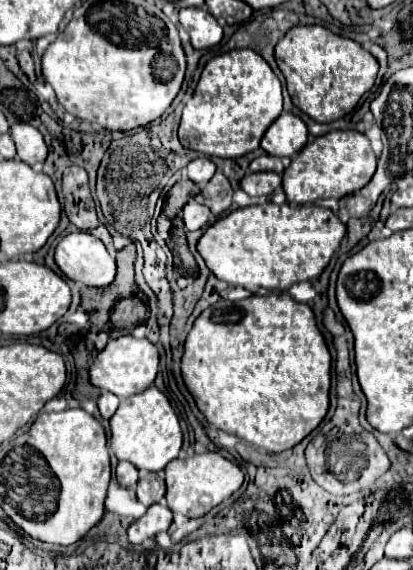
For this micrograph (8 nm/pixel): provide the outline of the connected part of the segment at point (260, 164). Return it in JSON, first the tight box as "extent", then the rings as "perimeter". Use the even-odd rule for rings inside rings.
{"extent":[249,154,283,174],"perimeter":[[[265,154],[265,156],[255,158],[255,160],[251,162],[249,170],[251,170],[251,172],[257,172],[257,170],[275,170],[277,174],[283,174],[283,164],[281,164],[279,158],[273,158],[273,156],[267,156],[267,154]]]}

